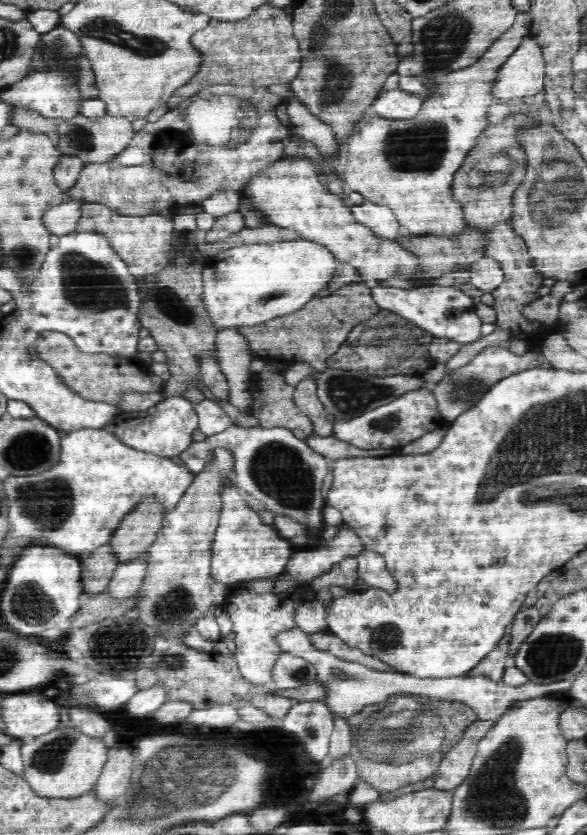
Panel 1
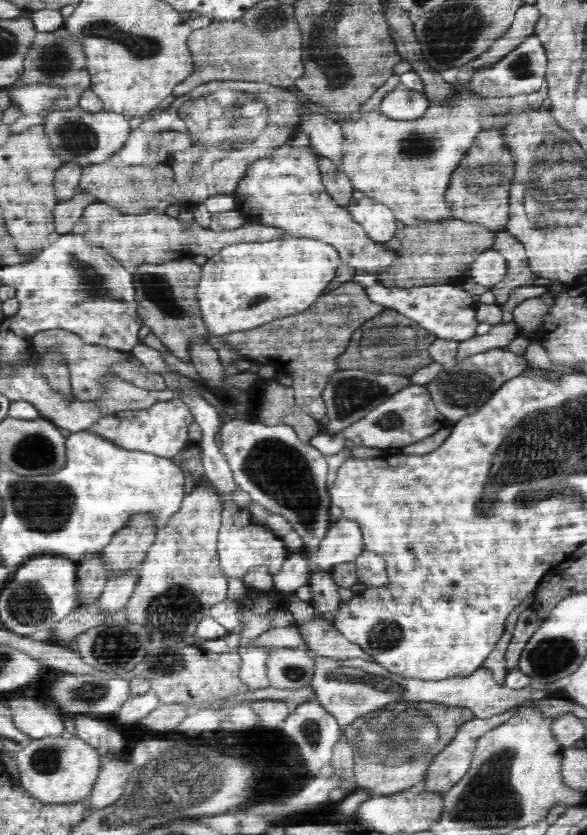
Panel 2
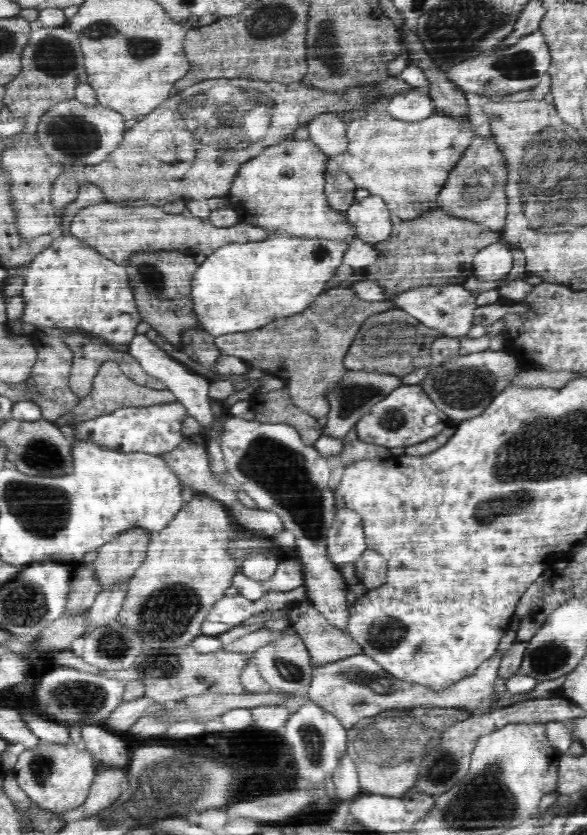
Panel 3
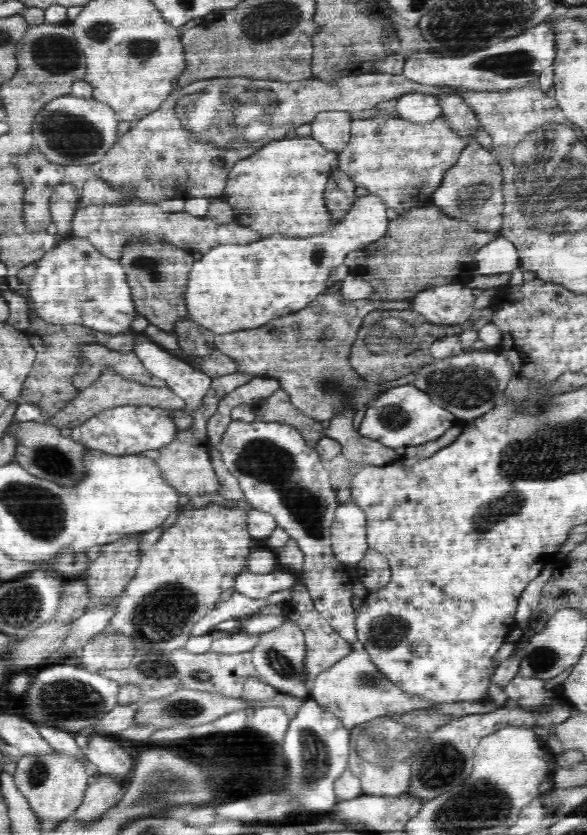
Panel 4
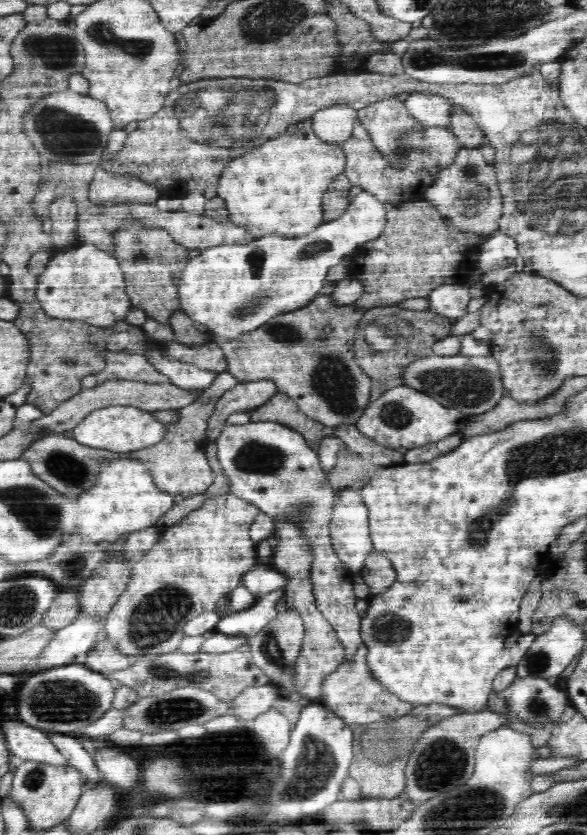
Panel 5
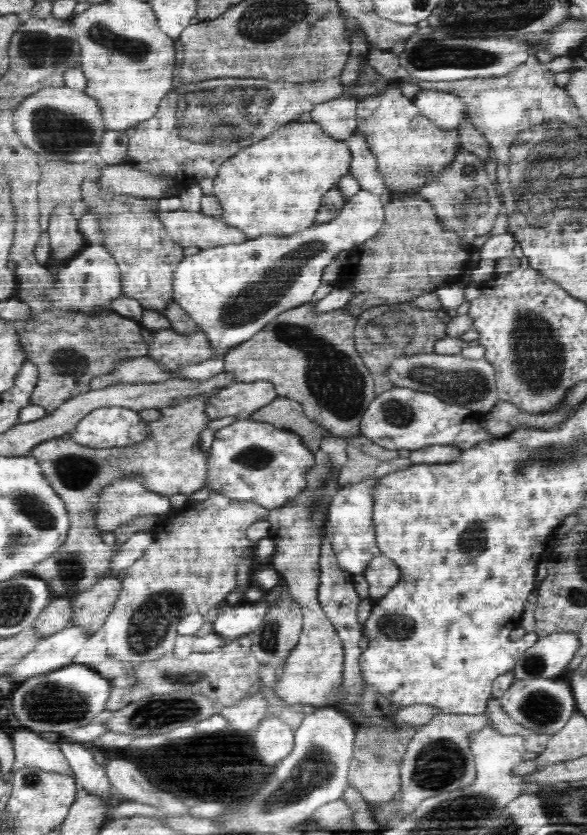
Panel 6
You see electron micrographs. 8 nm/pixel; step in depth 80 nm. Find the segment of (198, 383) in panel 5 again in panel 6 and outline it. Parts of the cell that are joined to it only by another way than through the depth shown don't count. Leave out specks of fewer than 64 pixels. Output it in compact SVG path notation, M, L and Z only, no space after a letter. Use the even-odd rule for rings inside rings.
M360 189L342 206L340 214L330 222L312 225L292 236L266 236L248 239L222 246L201 249L195 255L185 256L172 276L173 295L178 303L194 322L200 325L211 342L212 358L200 365L174 370L174 377L183 380L206 381L225 371L225 358L230 350L250 341L259 330L287 310L312 302L314 292L320 288L324 268L336 260L336 256L344 250L350 251L356 244L362 244L368 238L378 234L385 220L384 204L380 197Z

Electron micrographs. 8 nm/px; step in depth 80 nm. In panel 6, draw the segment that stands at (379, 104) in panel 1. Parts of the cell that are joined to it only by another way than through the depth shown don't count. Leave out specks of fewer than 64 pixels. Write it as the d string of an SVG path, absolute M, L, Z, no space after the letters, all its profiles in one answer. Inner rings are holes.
M421 90L414 95L413 102L422 115L443 130L456 129L464 119L468 119L461 98L443 90Z

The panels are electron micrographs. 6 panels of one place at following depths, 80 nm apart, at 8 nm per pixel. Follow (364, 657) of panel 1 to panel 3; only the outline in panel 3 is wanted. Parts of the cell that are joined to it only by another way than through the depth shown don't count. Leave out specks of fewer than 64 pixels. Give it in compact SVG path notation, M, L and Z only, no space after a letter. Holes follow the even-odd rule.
M307 597L288 604L288 609L293 610L292 606L295 612L290 618L290 627L306 645L315 672L338 659L362 654L363 648L342 630L331 626Z

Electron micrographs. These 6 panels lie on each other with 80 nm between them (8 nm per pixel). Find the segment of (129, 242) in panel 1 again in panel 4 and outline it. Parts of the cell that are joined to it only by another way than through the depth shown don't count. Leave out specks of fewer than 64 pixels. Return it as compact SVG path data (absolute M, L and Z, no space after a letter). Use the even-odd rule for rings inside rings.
M136 200L109 205L93 204L78 208L71 220L70 234L90 241L92 246L102 254L118 261L122 256L122 248L130 238L162 238L165 242L186 251L206 254L208 250L220 244L248 244L262 237L254 230L236 222L220 223L208 216L192 216L186 211L168 213L164 212L158 204Z

